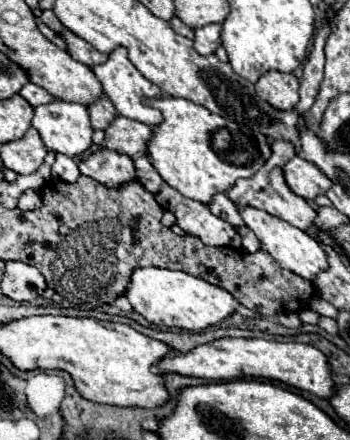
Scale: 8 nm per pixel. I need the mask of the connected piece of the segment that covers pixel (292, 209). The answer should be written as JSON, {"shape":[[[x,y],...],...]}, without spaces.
{"shape":[[[278,142],[278,144],[274,144],[272,146],[272,156],[266,160],[266,164],[252,176],[252,178],[246,178],[246,180],[238,180],[228,192],[226,192],[226,196],[238,206],[238,208],[244,208],[244,206],[254,206],[254,208],[258,208],[258,210],[264,210],[264,212],[268,212],[268,214],[272,214],[272,216],[278,216],[278,218],[282,218],[282,220],[286,220],[286,222],[290,222],[292,226],[296,226],[296,228],[300,228],[300,230],[308,230],[308,228],[314,228],[314,230],[318,230],[316,226],[314,226],[314,218],[316,218],[316,210],[304,200],[304,198],[300,198],[300,196],[296,196],[288,186],[286,186],[286,182],[284,182],[284,176],[282,176],[282,164],[286,162],[286,160],[290,160],[290,156],[294,156],[296,154],[296,148],[292,146],[292,144],[286,144],[286,142]]]}

